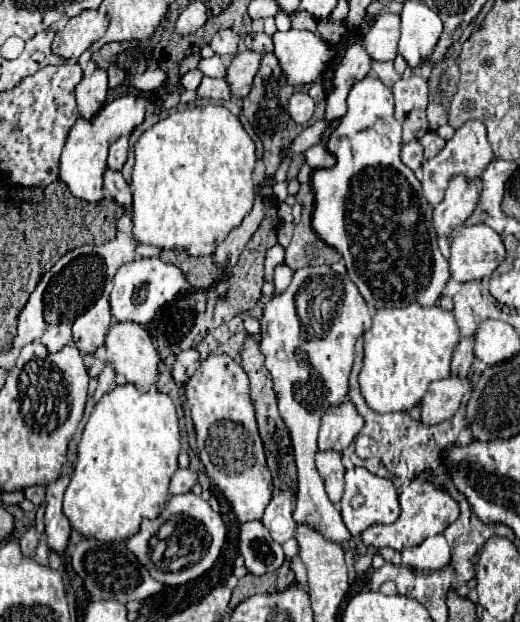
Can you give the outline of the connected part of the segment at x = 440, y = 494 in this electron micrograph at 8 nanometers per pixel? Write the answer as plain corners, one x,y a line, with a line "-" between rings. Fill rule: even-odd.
424,473
422,477
416,477
410,485
406,485
400,493
400,517
390,523
390,525
372,525
370,529
366,529
366,533
362,533
362,543
366,547
372,549
382,549
382,547
390,547
394,551
402,551
420,545
426,537
430,535
438,535
442,533
450,523
454,523
458,519
458,505
452,497
448,497
444,491
438,491
436,487
432,487
426,479
428,475

